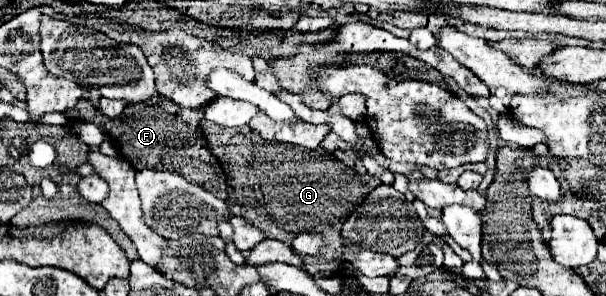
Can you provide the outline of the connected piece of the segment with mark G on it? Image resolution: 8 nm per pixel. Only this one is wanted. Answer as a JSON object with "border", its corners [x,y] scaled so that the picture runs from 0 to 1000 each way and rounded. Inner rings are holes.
{"border":[[[340,399],[330,426],[350,520],[373,568],[376,689],[386,730],[406,736],[442,804],[469,811],[472,824],[482,824],[495,784],[528,784],[538,804],[538,878],[564,878],[564,757],[620,622],[627,622],[627,601],[591,588],[541,527],[541,514],[528,514],[528,500],[505,507],[485,486],[439,480],[409,426],[370,432]]]}

